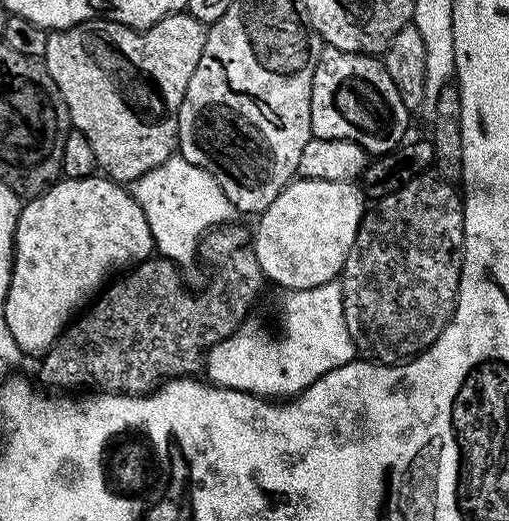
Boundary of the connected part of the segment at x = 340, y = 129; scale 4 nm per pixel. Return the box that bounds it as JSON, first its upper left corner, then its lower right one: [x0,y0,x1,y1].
[311,46,412,157]

